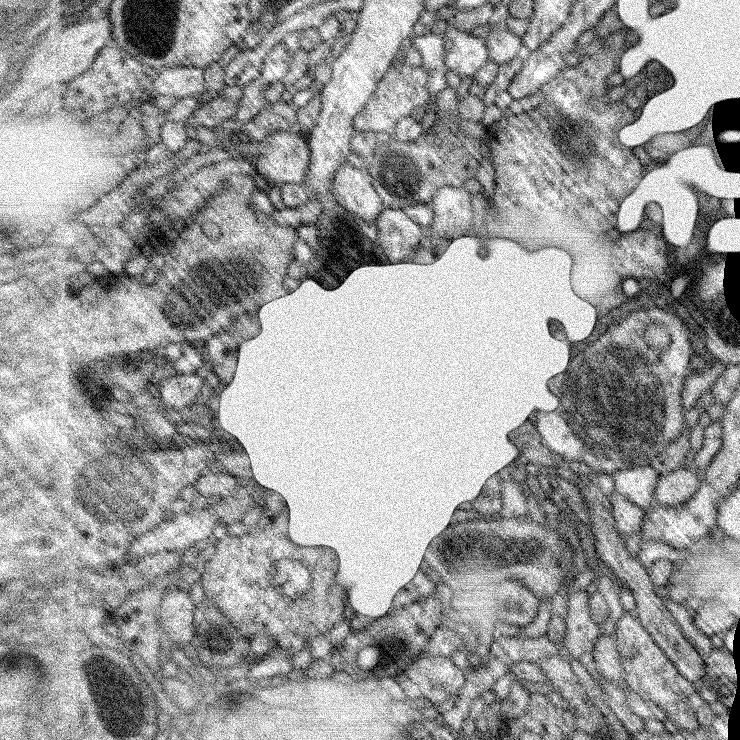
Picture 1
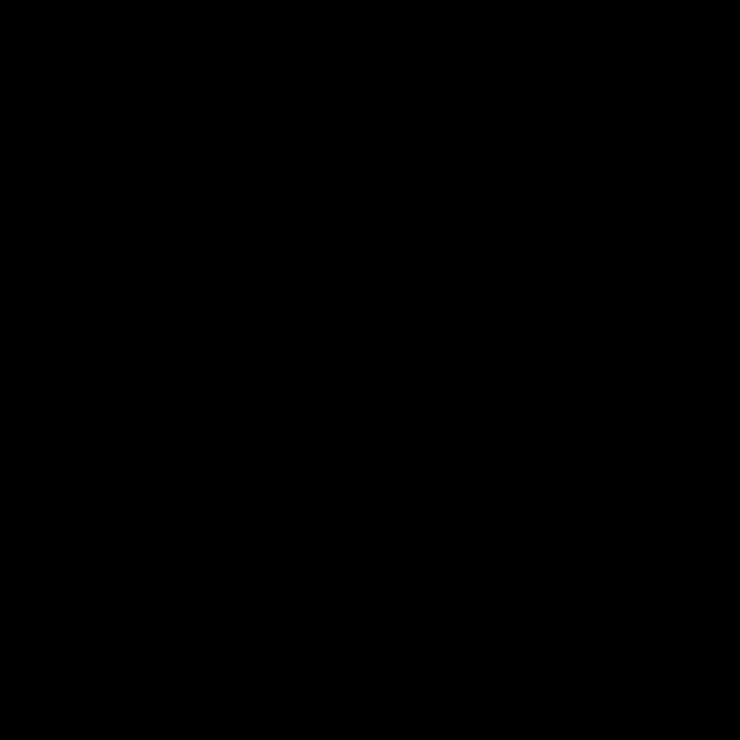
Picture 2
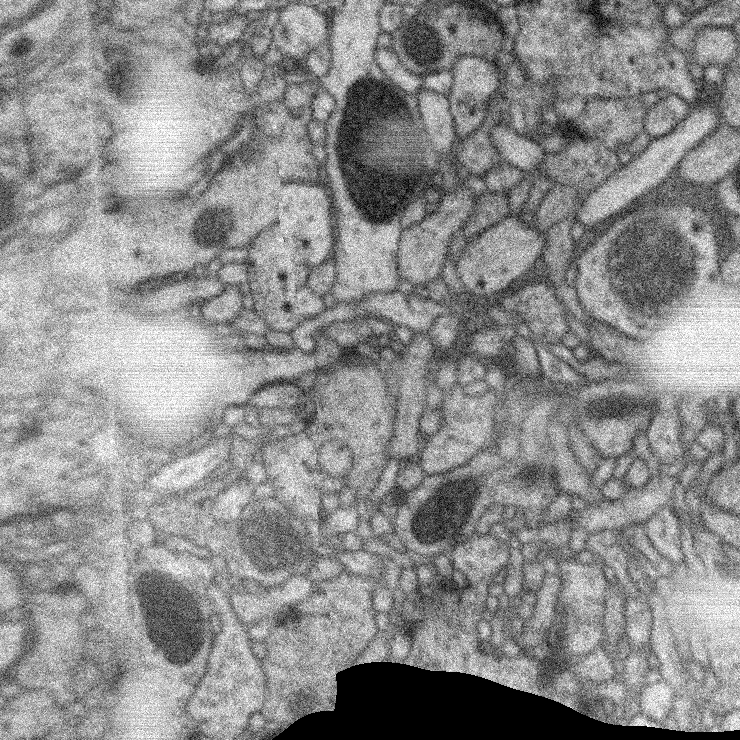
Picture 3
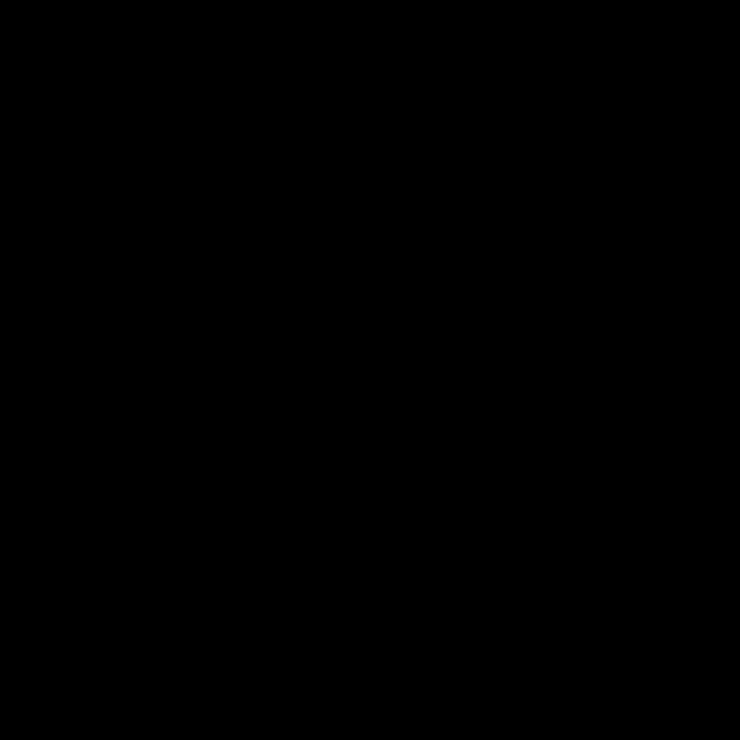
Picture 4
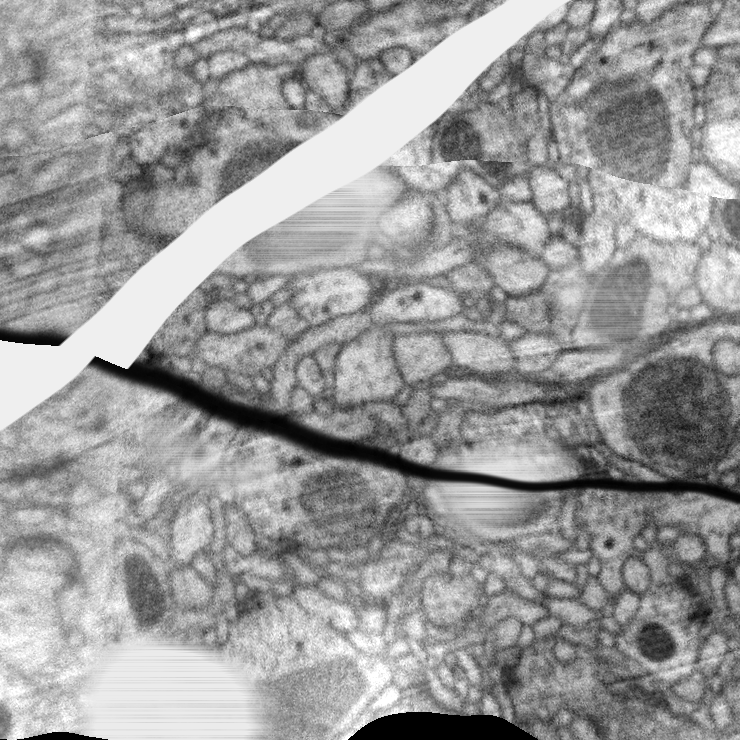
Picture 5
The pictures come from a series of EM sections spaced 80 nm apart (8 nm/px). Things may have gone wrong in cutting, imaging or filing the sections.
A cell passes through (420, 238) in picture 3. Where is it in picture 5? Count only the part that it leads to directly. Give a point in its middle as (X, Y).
(422, 354)

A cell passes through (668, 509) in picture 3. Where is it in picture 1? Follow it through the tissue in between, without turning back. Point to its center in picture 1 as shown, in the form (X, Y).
(607, 656)

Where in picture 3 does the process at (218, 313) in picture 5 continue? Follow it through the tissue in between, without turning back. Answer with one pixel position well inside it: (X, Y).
(223, 309)

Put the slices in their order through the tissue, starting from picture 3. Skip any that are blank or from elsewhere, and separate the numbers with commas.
3, 1, 5

